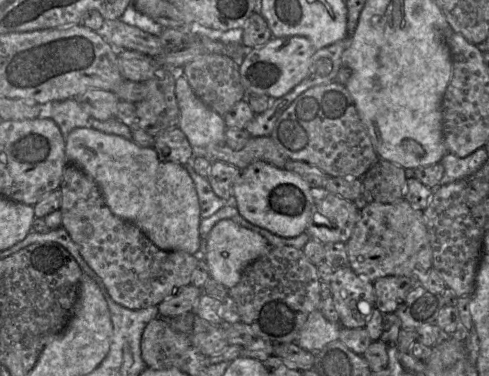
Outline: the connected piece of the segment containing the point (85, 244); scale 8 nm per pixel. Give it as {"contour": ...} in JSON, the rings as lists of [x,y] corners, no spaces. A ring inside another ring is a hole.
{"contour":[[[67,164],[58,189],[62,194],[59,209],[62,214],[62,227],[77,244],[86,263],[102,279],[109,295],[116,303],[131,310],[158,306],[176,290],[191,284],[192,273],[202,258],[183,251],[158,248],[137,226],[118,218],[111,212],[98,185],[82,170]]]}

